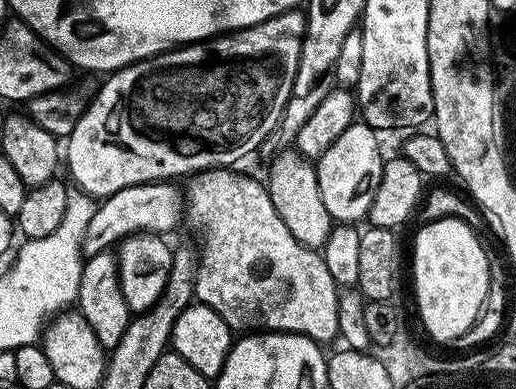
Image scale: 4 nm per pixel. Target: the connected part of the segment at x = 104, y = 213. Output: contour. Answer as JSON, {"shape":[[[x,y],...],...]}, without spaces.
{"shape":[[[156,182],[125,186],[125,190],[117,190],[117,194],[106,197],[96,207],[93,218],[89,218],[89,227],[85,230],[83,239],[84,257],[106,252],[128,236],[140,232],[168,234],[178,224],[182,225],[185,220],[185,192],[177,185],[175,182]]]}

